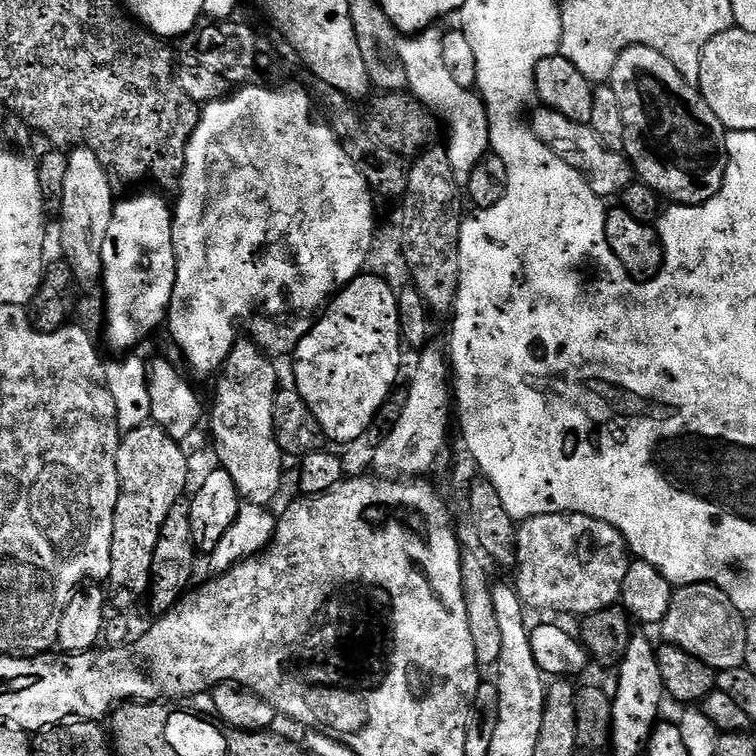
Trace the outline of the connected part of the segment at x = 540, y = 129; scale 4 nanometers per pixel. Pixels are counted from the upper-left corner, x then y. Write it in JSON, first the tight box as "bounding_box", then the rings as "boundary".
{"bounding_box":[530,106,634,197],"boundary":[[[543,106],[537,109],[536,113],[535,111],[531,113],[531,116],[533,115],[532,120],[530,119],[532,133],[546,146],[550,146],[550,150],[554,150],[554,154],[558,154],[558,158],[562,158],[566,166],[574,166],[574,170],[582,173],[584,181],[590,186],[590,190],[594,190],[596,196],[619,197],[626,186],[634,183],[634,169],[627,155],[615,148],[608,148],[598,138],[598,134],[594,134],[592,127],[570,122],[570,118],[562,118],[562,114]]]}

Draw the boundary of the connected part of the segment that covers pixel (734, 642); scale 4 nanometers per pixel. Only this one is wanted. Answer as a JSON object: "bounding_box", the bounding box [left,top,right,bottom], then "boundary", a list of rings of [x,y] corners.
{"bounding_box":[658,584,746,670],"boundary":[[[686,584],[677,587],[672,594],[672,601],[666,610],[658,631],[669,644],[694,654],[706,666],[723,670],[739,668],[746,658],[746,623],[745,613],[733,606],[730,598],[713,584]]]}

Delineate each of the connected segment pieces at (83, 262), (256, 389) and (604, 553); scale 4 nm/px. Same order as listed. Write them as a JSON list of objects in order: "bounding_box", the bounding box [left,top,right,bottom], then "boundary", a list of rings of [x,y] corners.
[{"bounding_box":[58,146,114,285],"boundary":[[[77,146],[67,153],[66,182],[58,189],[60,196],[60,248],[64,251],[63,263],[70,266],[77,285],[101,283],[102,242],[106,242],[106,230],[110,230],[110,218],[114,207],[113,181],[90,149]]]},{"bounding_box":[212,338,285,505],"boundary":[[[251,338],[237,339],[230,350],[216,384],[216,401],[212,404],[212,440],[216,443],[219,467],[234,478],[234,486],[240,492],[241,501],[250,504],[271,505],[271,500],[280,492],[284,480],[285,453],[281,452],[274,434],[274,398],[278,391],[276,368],[273,361]]]},{"bounding_box":[514,512,630,618],"boundary":[[[559,512],[535,516],[523,521],[516,529],[516,560],[514,587],[525,609],[545,608],[548,612],[565,612],[568,616],[583,618],[598,610],[613,607],[620,600],[630,563],[628,543],[614,526],[598,518],[577,512]]]}]

